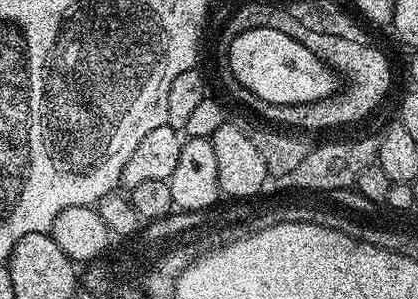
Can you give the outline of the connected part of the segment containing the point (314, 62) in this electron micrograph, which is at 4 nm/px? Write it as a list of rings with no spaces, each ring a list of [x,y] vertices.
[[[265,27],[249,29],[227,44],[232,79],[236,79],[248,90],[250,96],[263,98],[265,103],[316,103],[318,99],[329,99],[336,94],[337,75],[313,53],[301,45],[291,43],[287,35],[275,35]]]

